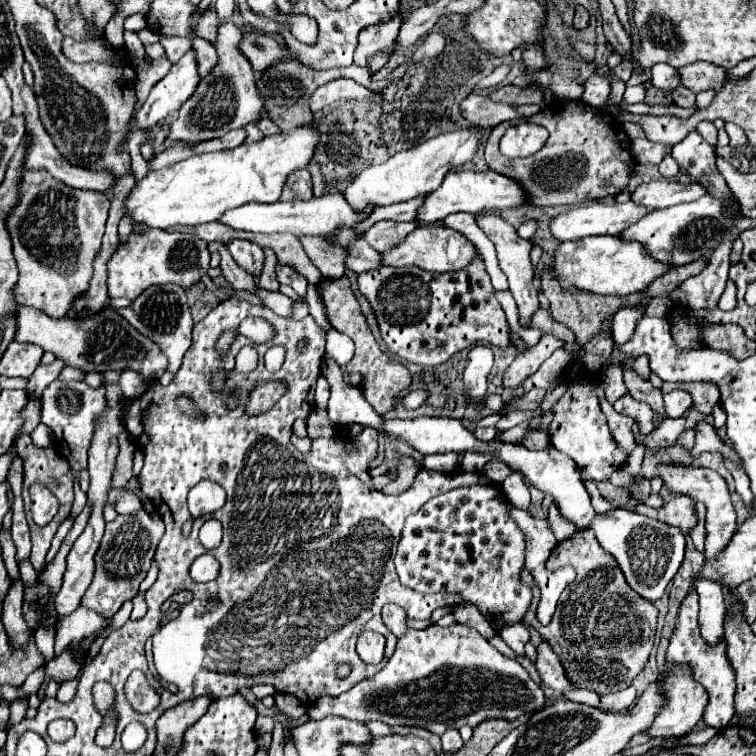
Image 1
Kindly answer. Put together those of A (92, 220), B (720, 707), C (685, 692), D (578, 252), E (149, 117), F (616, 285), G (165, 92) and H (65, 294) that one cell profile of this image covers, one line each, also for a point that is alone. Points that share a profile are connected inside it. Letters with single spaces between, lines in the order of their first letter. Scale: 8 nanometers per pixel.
A H
B
C
D F
E G

